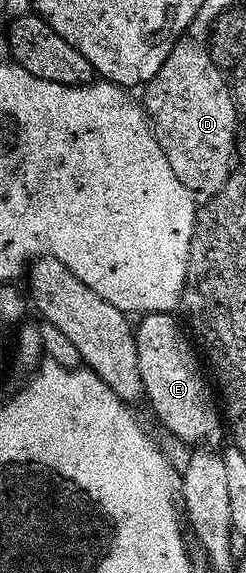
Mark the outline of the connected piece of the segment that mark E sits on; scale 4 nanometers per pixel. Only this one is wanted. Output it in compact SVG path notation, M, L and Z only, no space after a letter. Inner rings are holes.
M149 314L140 321L143 322L140 326L138 323L139 363L142 368L144 389L164 426L174 432L181 441L211 444L207 442L217 441L222 436L223 430L225 434L217 390L209 377L204 359L202 362L198 352L195 351L196 343L188 327L184 323L183 327L177 319L175 314Z

